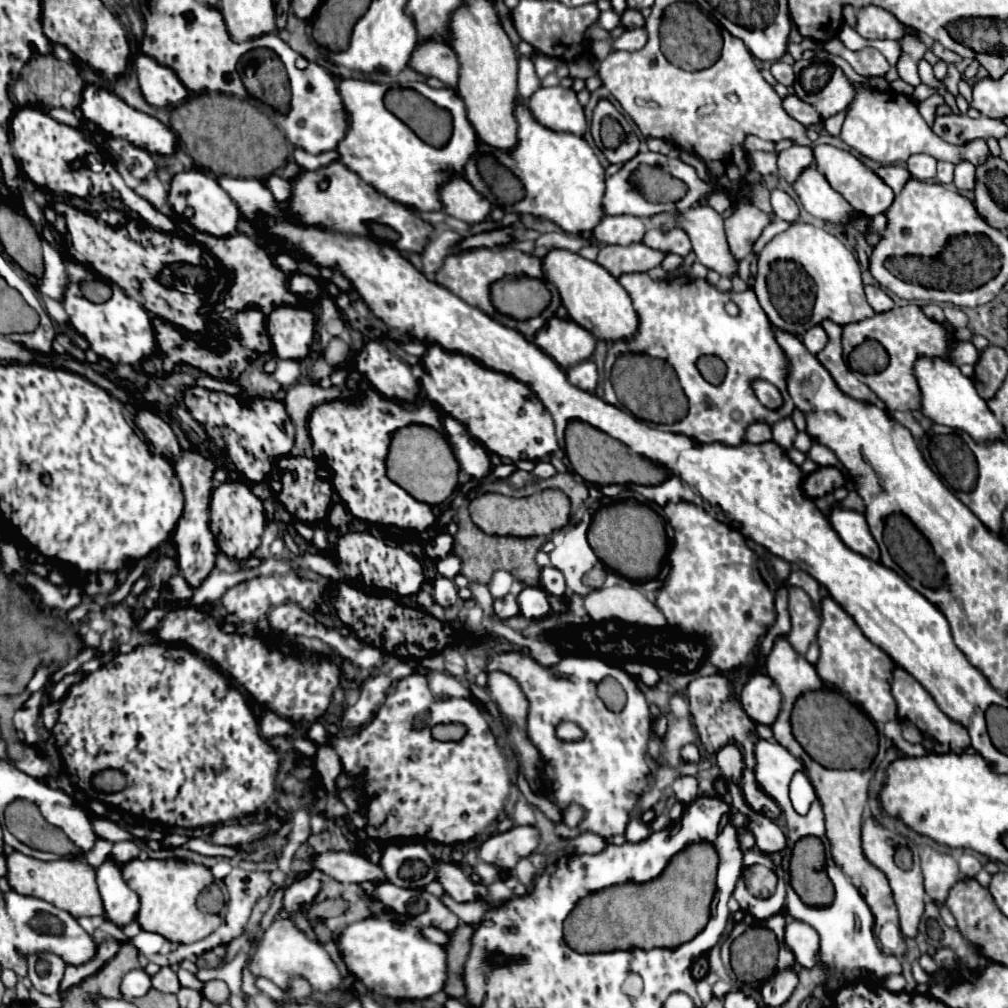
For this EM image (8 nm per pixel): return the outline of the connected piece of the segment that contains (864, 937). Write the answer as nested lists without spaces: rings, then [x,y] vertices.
[[[845,883],[845,887],[837,887],[837,897],[831,907],[809,907],[799,897],[787,897],[783,913],[811,925],[819,933],[819,957],[823,967],[833,971],[865,969],[879,979],[885,979],[893,973],[901,973],[901,961],[879,951],[873,935],[873,915],[865,905],[861,893],[851,883]]]

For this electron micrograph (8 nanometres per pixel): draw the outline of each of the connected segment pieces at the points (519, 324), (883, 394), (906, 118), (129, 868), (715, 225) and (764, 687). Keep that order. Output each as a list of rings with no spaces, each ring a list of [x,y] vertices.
[[[479,247],[479,249],[471,249],[471,251],[459,251],[453,253],[445,259],[443,267],[437,271],[437,283],[441,283],[443,287],[447,287],[449,291],[453,291],[457,297],[461,297],[465,303],[481,309],[485,315],[507,323],[507,327],[519,329],[525,335],[525,321],[513,321],[505,315],[499,315],[489,299],[489,285],[501,277],[513,277],[513,275],[529,275],[529,277],[543,277],[543,261],[535,255],[517,251],[513,247],[507,249],[487,249],[487,247]]]
[[[905,305],[905,307],[893,307],[891,311],[885,311],[885,313],[875,313],[875,317],[865,319],[865,321],[845,325],[843,327],[845,357],[853,351],[853,347],[863,343],[865,339],[881,341],[881,345],[887,349],[887,353],[891,357],[891,363],[885,371],[875,373],[875,375],[865,375],[865,379],[861,379],[861,381],[867,383],[869,389],[877,393],[879,401],[885,407],[889,407],[891,411],[919,411],[921,409],[921,389],[917,385],[913,363],[921,355],[949,359],[949,349],[953,345],[953,333],[949,333],[949,329],[945,325],[929,319],[919,305]]]
[[[855,83],[857,97],[851,103],[851,109],[845,117],[843,129],[841,129],[841,139],[857,149],[861,155],[891,165],[891,163],[905,163],[909,155],[915,153],[927,153],[935,157],[937,161],[949,161],[957,165],[961,159],[967,159],[973,165],[979,165],[985,161],[989,149],[983,139],[971,141],[967,145],[951,145],[937,137],[931,127],[925,123],[925,119],[919,115],[917,105],[911,101],[911,97],[895,93],[895,91],[875,91],[875,89],[861,89],[861,85]]]
[[[133,859],[121,867],[121,873],[127,885],[139,895],[141,909],[137,913],[137,923],[145,931],[159,933],[171,943],[195,943],[213,933],[223,921],[221,913],[207,915],[201,913],[195,905],[197,895],[215,881],[211,871],[203,865],[177,859],[167,859],[167,861]]]
[[[691,207],[679,215],[679,227],[691,237],[697,261],[723,277],[737,275],[737,259],[731,255],[723,217],[711,207]]]
[[[753,673],[741,687],[739,701],[755,723],[773,725],[781,707],[781,693],[765,673]]]

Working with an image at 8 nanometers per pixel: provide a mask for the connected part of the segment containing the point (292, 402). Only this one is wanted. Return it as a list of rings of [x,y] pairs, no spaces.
[[[297,383],[287,391],[285,397],[285,409],[295,425],[295,445],[291,449],[291,455],[303,455],[303,457],[313,457],[309,433],[307,433],[307,421],[309,413],[325,403],[341,397],[339,387],[321,387],[319,383]]]

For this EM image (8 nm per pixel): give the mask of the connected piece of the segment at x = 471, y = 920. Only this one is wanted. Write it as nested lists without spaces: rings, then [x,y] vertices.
[[[443,895],[441,901],[459,917],[461,923],[469,923],[469,925],[479,925],[479,923],[483,921],[485,911],[487,911],[487,903],[485,903],[485,901],[457,903],[457,901],[453,901],[449,895]]]

